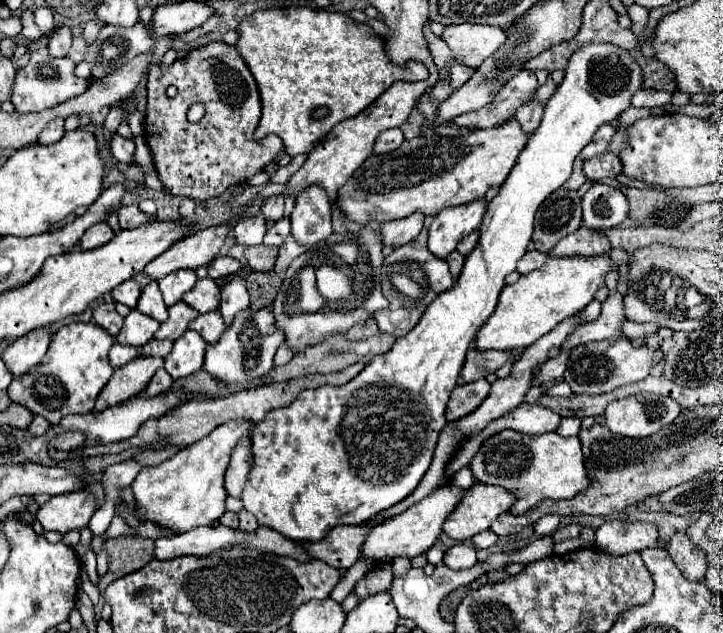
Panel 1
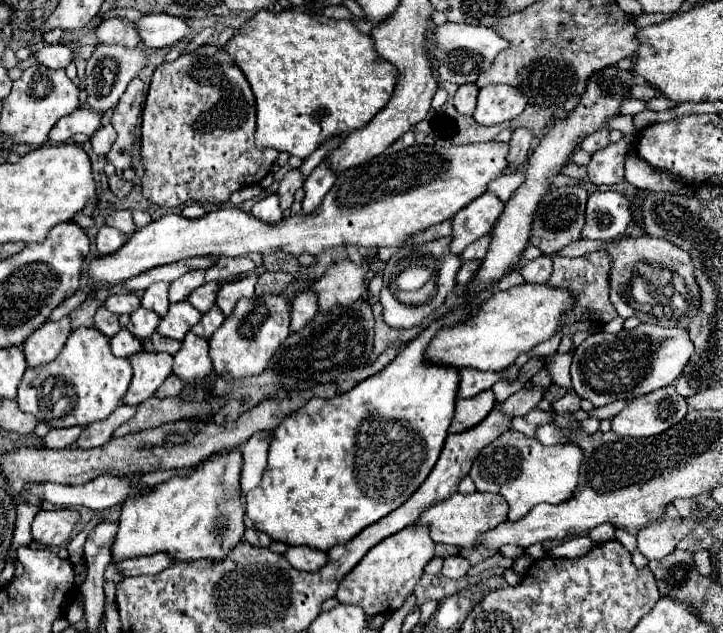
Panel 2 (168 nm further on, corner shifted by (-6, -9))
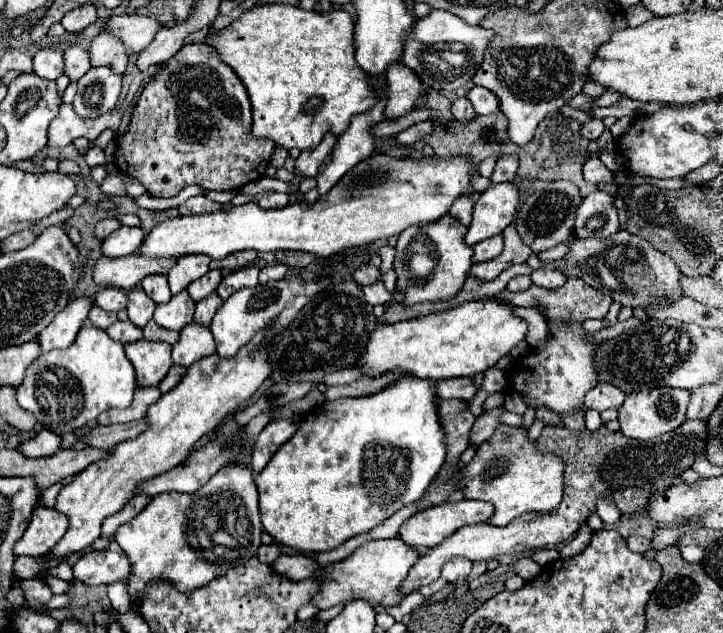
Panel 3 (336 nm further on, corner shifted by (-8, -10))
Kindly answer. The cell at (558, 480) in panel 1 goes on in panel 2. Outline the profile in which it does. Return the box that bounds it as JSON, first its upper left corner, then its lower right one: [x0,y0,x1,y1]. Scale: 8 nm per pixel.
[470,430,584,520]

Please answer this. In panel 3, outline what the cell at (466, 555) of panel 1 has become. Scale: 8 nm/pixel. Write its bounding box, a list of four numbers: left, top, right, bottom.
[442,559,472,583]

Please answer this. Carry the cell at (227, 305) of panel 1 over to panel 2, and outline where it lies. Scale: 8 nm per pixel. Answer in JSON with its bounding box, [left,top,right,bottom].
[216,274,256,316]

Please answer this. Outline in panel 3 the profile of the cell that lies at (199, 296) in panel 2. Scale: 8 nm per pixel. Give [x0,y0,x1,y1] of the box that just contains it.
[188,269,222,301]

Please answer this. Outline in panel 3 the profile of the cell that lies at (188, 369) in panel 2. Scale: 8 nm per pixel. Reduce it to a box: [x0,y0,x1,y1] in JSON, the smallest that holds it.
[172,321,216,367]

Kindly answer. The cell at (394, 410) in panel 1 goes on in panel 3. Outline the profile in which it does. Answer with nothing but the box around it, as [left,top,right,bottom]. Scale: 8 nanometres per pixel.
[254,375,446,551]

